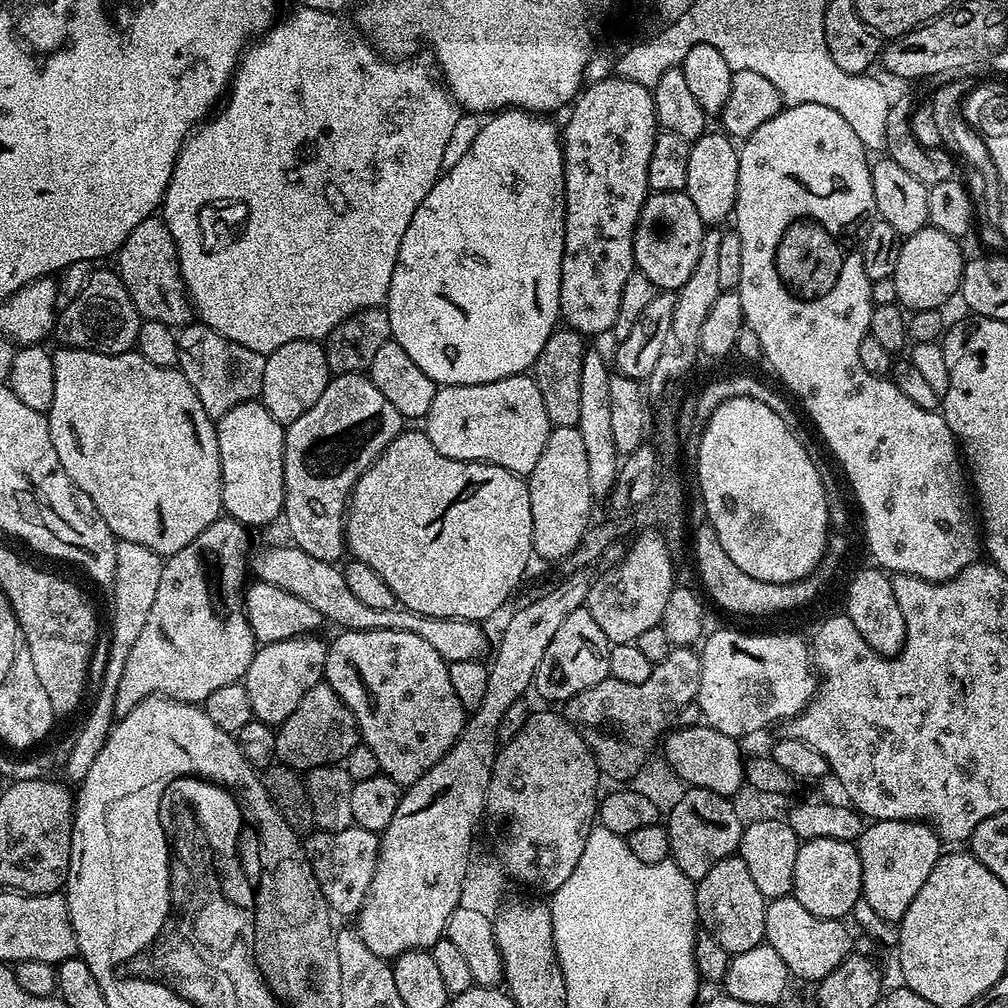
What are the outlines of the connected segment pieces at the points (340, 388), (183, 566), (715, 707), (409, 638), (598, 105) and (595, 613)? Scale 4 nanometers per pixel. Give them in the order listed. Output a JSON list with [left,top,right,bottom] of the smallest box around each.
[[282,372,405,562],[116,518,258,717],[695,628,818,738],[324,630,466,786],[560,75,658,338],[586,531,674,644]]

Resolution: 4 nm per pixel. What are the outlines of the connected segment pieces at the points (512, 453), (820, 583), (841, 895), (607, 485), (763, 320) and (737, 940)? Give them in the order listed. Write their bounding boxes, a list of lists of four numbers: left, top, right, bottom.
[[422,374,550,478],[690,526,848,616],[791,838,862,920],[575,351,622,497],[734,104,982,584],[695,854,768,954]]

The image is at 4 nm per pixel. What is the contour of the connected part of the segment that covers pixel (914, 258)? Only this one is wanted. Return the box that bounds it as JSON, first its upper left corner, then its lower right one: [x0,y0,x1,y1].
[892,226,966,313]

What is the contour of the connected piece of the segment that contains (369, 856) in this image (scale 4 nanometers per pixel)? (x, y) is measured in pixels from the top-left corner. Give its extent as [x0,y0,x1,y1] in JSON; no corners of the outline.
[303,826,380,918]

